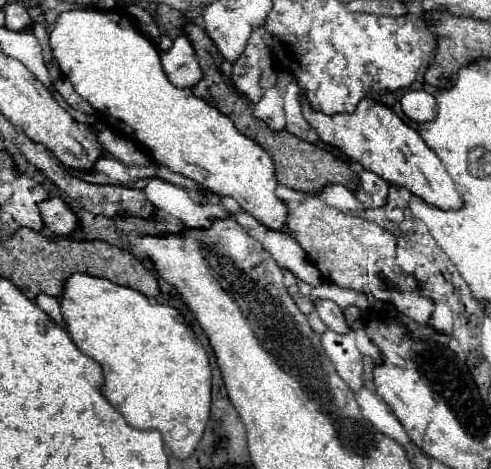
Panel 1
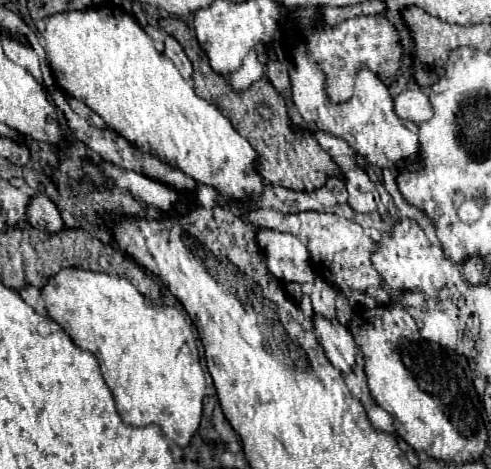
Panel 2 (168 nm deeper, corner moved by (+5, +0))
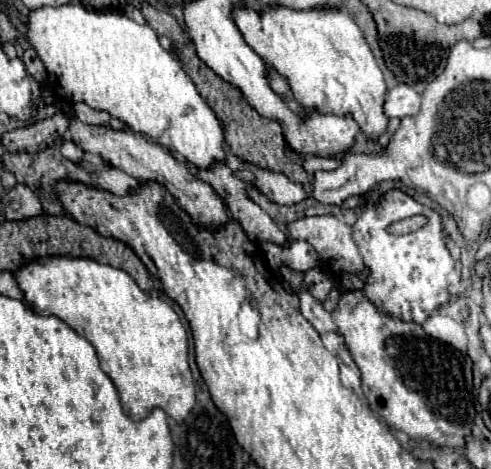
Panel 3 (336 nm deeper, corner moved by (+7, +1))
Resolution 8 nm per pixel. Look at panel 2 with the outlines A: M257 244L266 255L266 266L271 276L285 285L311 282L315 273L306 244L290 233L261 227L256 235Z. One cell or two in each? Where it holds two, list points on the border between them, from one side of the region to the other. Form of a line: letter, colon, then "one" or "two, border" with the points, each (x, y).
A: one

